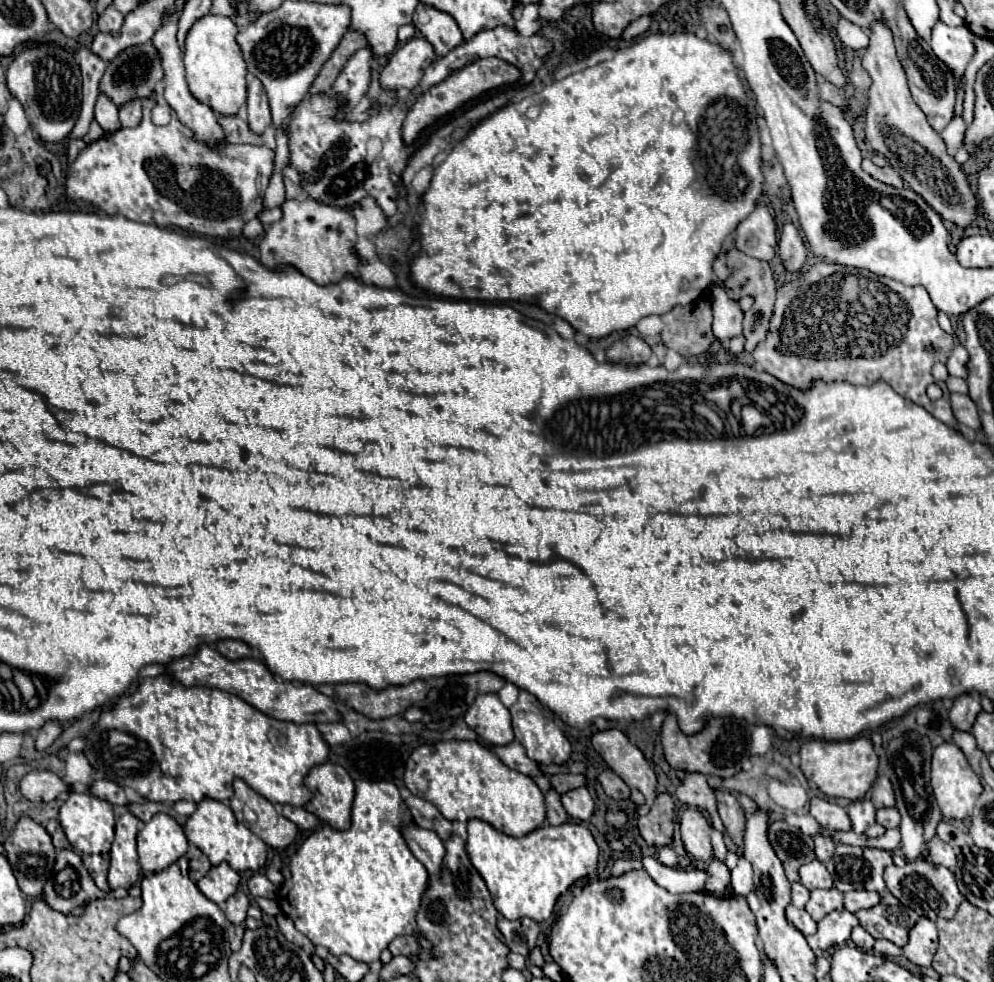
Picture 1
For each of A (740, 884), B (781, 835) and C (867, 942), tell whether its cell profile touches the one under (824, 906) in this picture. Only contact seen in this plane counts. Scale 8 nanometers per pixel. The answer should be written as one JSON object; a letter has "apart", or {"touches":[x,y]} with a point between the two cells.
{"A":"apart","B":"apart","C":"apart"}

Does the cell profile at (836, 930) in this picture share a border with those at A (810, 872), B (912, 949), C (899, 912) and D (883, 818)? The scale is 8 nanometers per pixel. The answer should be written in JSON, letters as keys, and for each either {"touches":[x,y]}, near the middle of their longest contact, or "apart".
{"A":"apart","B":"apart","C":{"touches":[857,918]},"D":"apart"}

